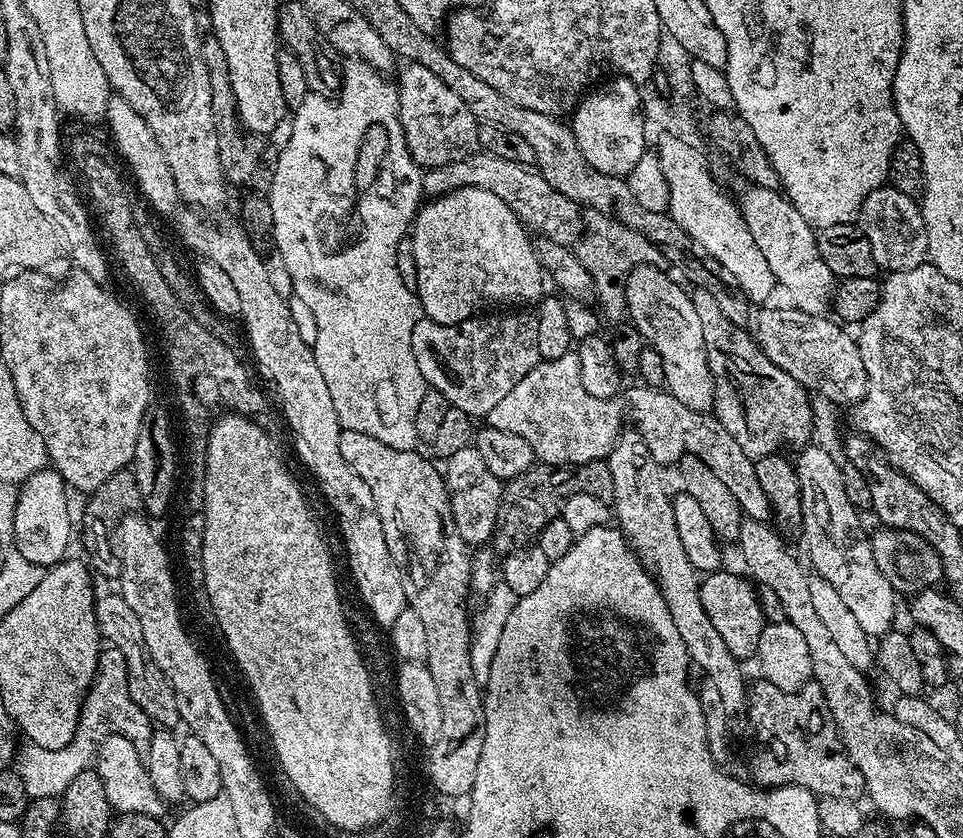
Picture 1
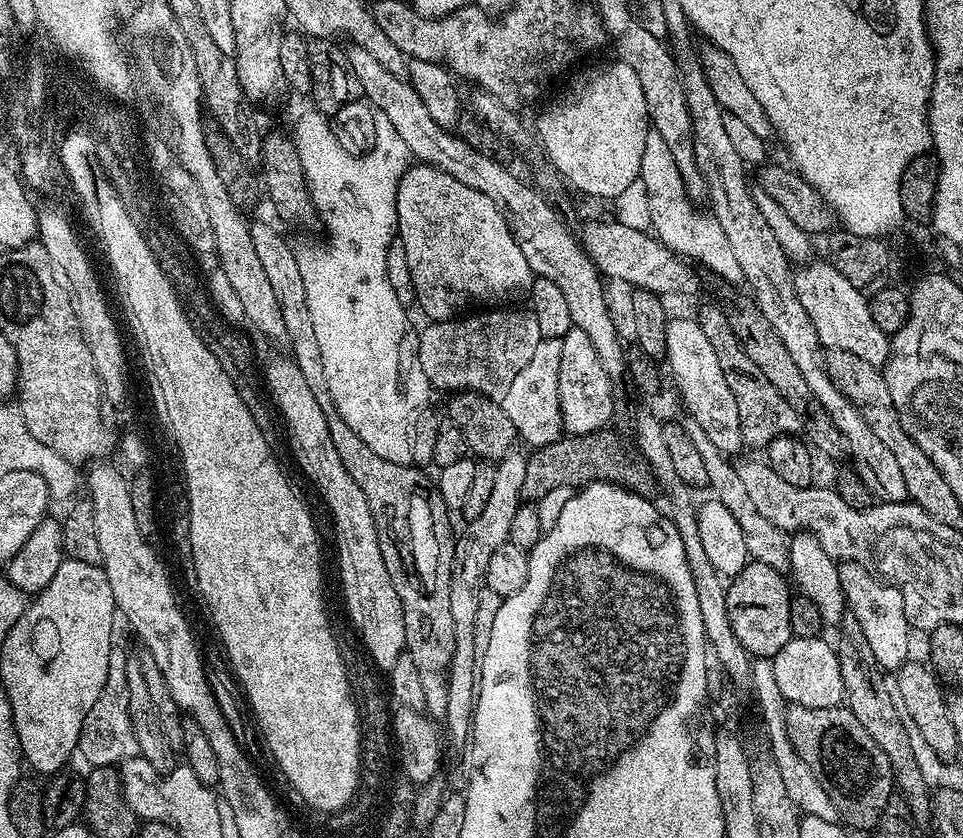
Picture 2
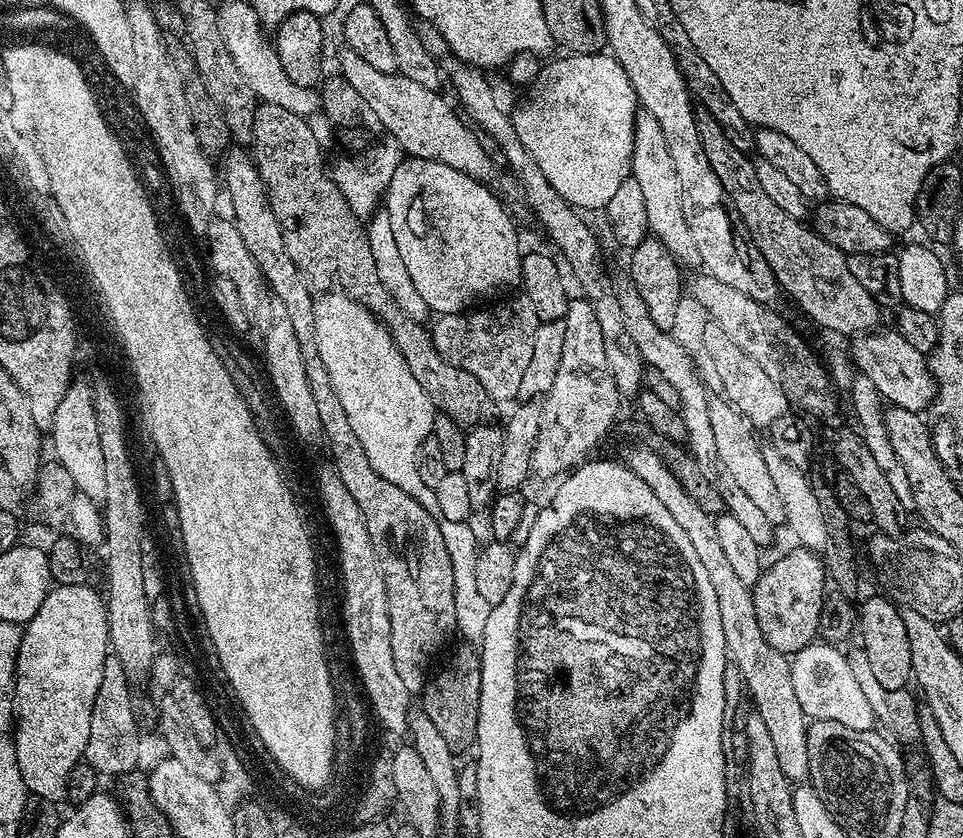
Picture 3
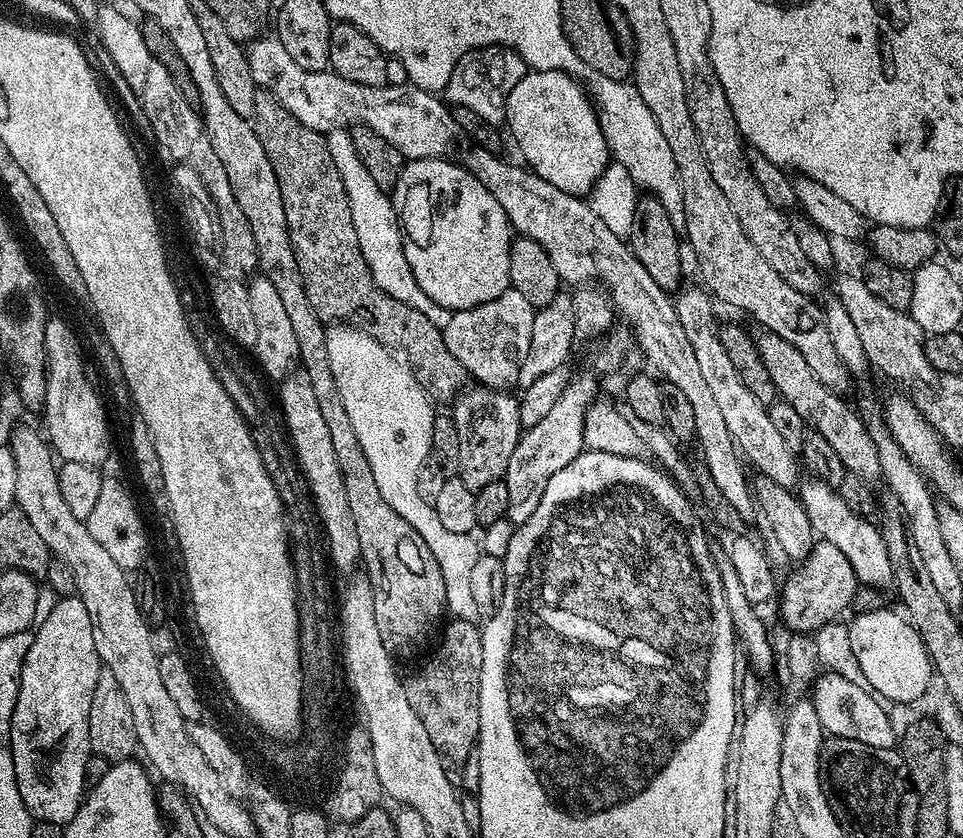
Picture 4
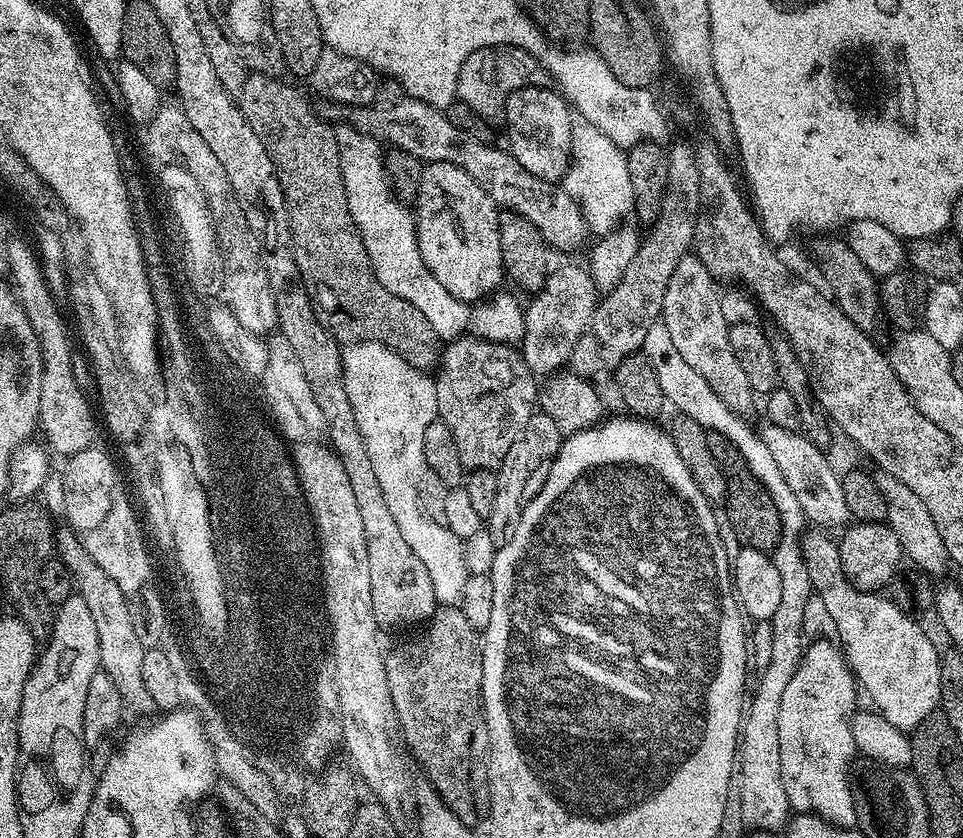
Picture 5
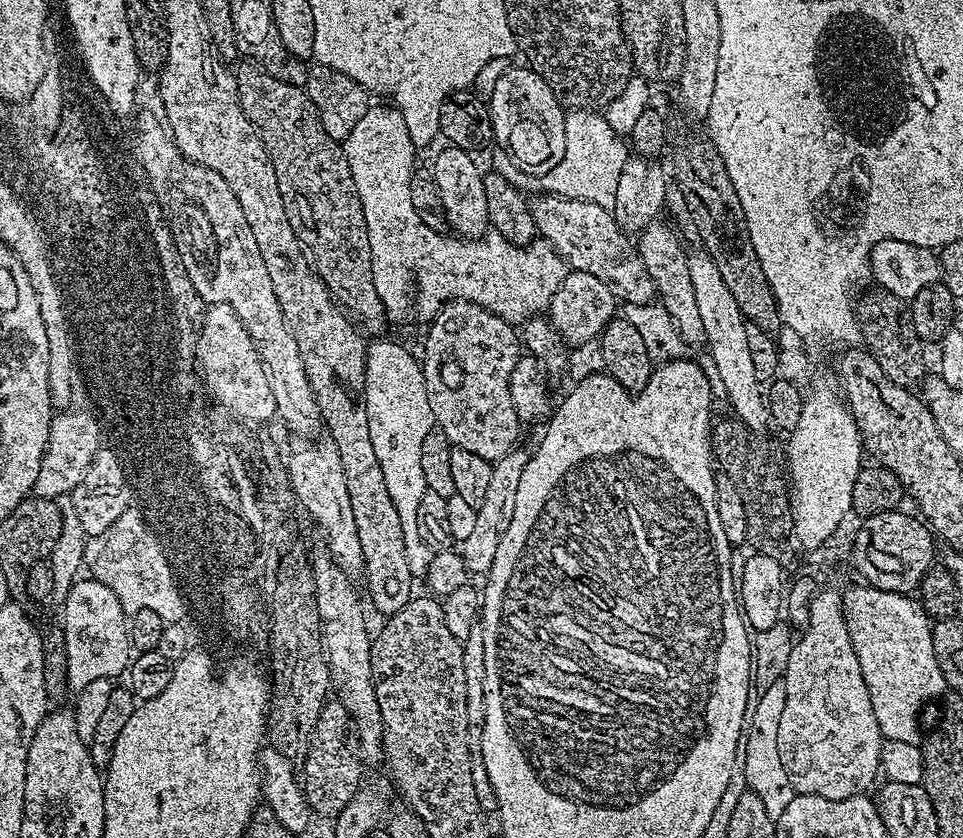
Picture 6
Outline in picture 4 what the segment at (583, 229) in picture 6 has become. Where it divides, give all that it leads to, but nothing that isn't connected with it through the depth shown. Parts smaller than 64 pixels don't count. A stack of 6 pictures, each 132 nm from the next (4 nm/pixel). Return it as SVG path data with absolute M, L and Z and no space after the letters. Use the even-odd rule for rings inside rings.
M275 34L262 36L253 39L246 48L250 74L254 76L257 89L269 92L282 106L286 106L286 110L290 110L290 114L294 114L294 118L298 118L298 122L302 122L302 126L310 126L310 130L327 134L336 128L351 129L353 124L365 124L376 134L382 134L382 138L386 138L386 142L390 142L394 150L403 154L405 161L434 160L449 155L448 151L456 140L458 129L449 105L439 95L424 92L415 86L407 86L408 88L365 86L358 82L350 82L331 70L307 72L302 70L302 66L298 66L298 62L294 62L294 58L290 58L290 54L286 54L282 42Z

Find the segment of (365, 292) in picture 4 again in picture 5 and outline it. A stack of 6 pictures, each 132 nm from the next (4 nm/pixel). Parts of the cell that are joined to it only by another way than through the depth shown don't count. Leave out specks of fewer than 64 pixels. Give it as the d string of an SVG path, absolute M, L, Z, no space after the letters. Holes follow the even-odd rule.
M249 71L246 82L238 93L238 103L245 122L250 126L250 130L254 130L254 134L258 134L258 138L262 138L262 146L266 146L276 167L284 191L284 201L288 207L288 225L292 231L294 258L298 262L298 270L304 279L308 296L312 299L312 307L316 309L318 322L329 336L341 345L357 344L359 340L373 340L406 358L410 366L421 370L435 369L440 362L442 341L438 334L434 334L434 326L430 326L425 316L415 306L410 306L406 298L390 294L390 290L386 290L386 286L378 282L372 269L370 254L362 242L362 234L354 218L350 218L335 127L331 123L328 125L312 109L311 102L286 81L284 78Z

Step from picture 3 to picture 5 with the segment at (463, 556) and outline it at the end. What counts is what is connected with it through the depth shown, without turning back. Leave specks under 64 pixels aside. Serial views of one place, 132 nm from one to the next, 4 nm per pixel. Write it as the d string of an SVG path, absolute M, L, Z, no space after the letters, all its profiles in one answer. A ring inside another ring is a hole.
M359 340L357 344L349 344L343 349L343 354L342 370L344 371L344 381L346 382L346 394L350 398L350 406L354 406L354 418L358 422L358 430L362 434L362 442L366 442L366 451L370 453L370 463L374 465L374 474L378 477L378 486L382 489L382 498L386 498L386 506L389 507L390 514L394 517L394 522L398 522L398 530L402 530L402 539L410 545L410 550L414 550L414 555L420 559L422 566L426 566L426 570L430 574L430 582L434 586L434 598L437 605L455 608L462 602L462 590L466 590L466 582L470 575L466 560L463 557L464 541L460 540L458 534L454 534L446 525L426 518L426 514L422 514L422 506L418 506L418 484L422 482L422 474L426 471L424 455L422 454L422 434L426 430L426 426L430 426L430 422L438 419L436 415L438 394L436 393L435 381L429 377L427 380L424 377L427 375L421 369L410 366L410 362L406 362L406 358L402 358L394 350L390 350L373 340Z

